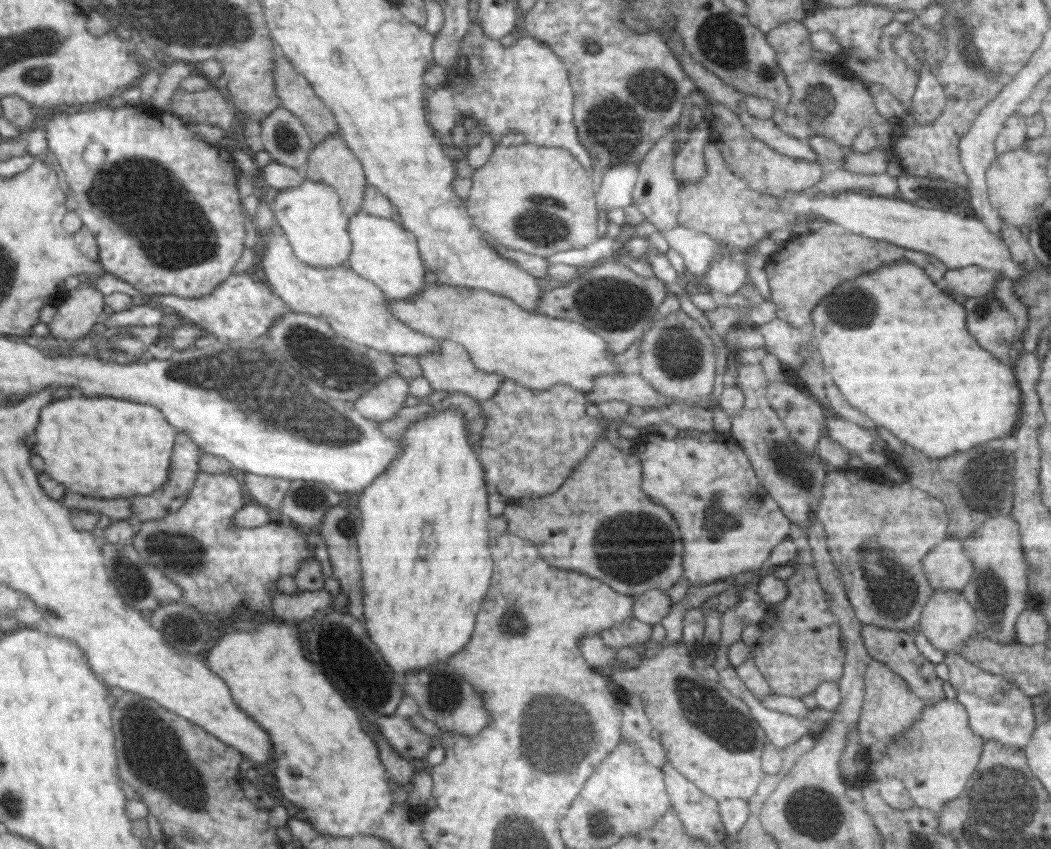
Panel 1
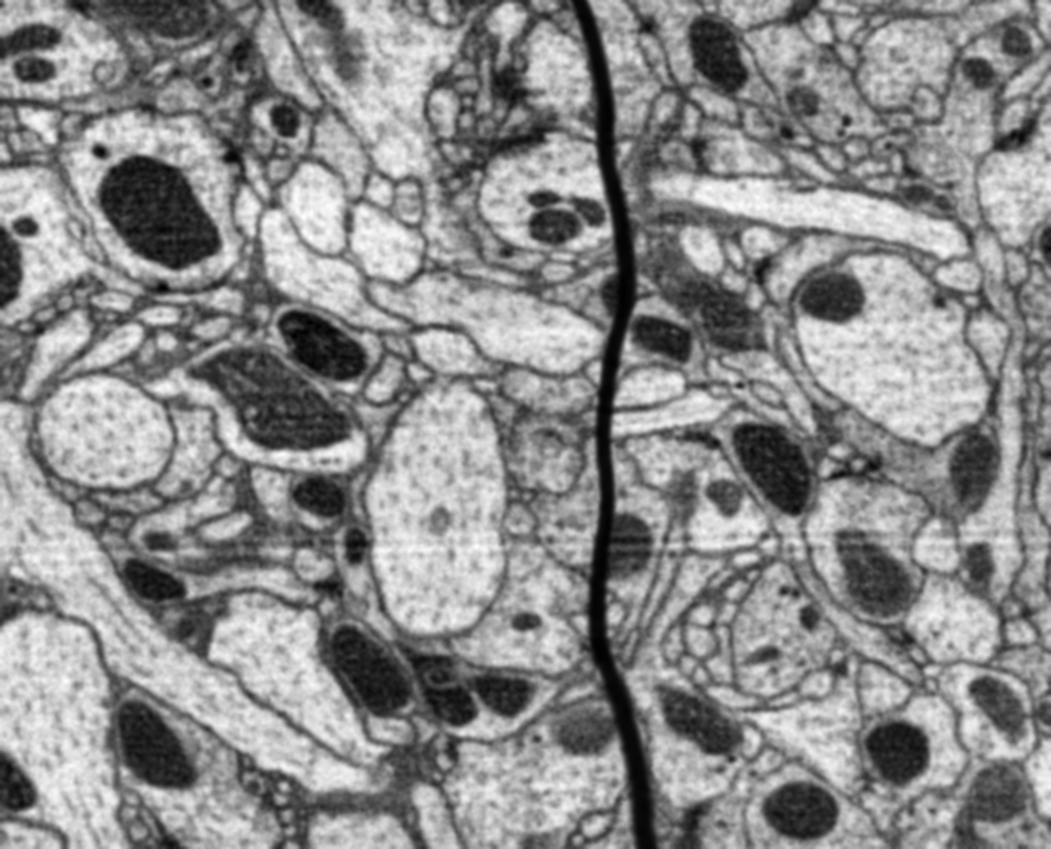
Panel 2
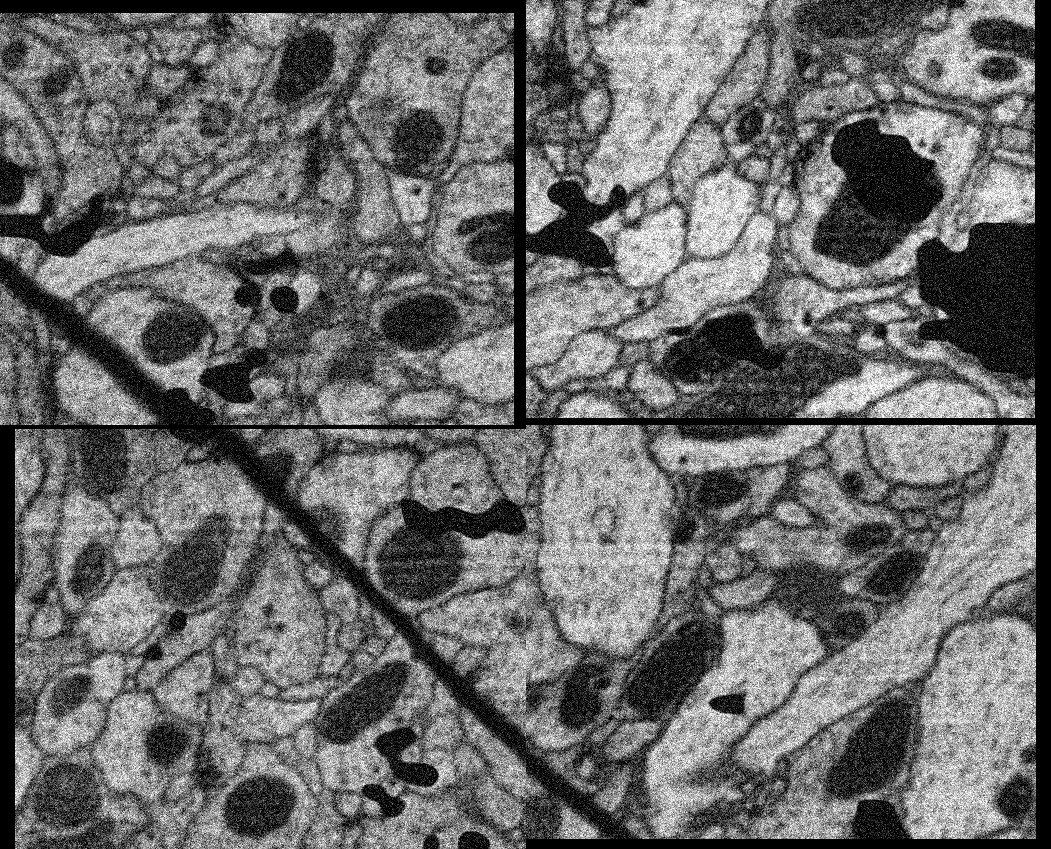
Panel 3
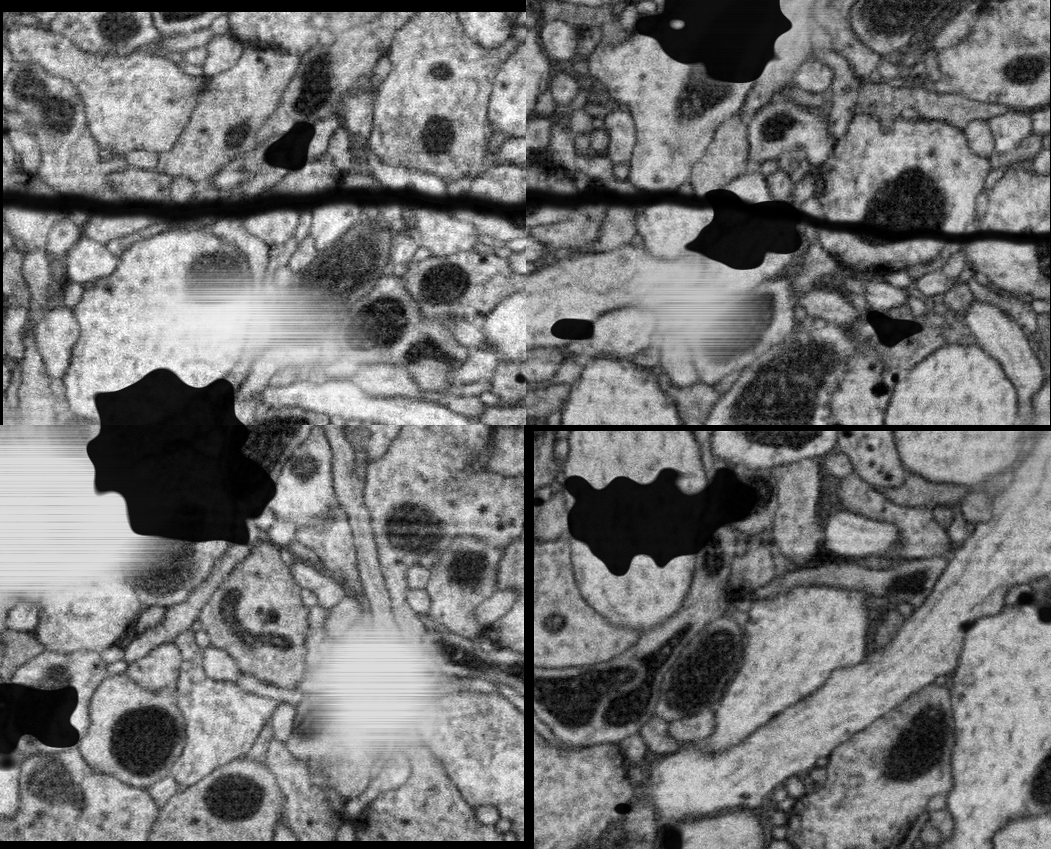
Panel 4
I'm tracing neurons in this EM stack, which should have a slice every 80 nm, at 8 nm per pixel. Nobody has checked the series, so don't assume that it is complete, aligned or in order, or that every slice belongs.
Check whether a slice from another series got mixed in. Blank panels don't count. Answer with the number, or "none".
none

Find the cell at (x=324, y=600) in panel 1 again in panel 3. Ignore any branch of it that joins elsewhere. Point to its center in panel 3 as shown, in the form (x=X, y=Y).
(x=744, y=593)

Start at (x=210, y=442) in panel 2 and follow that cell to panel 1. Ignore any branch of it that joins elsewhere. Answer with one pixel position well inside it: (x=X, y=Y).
(x=186, y=456)

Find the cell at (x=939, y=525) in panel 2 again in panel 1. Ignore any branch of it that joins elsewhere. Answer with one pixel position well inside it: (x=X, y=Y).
(x=947, y=569)

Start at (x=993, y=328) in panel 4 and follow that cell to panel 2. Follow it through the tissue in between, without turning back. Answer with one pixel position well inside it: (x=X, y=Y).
(x=61, y=341)

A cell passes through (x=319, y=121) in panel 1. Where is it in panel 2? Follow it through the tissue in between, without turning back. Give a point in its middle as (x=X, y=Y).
(x=286, y=74)

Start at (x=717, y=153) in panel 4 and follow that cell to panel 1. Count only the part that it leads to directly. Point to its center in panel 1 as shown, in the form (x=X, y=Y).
(x=334, y=164)

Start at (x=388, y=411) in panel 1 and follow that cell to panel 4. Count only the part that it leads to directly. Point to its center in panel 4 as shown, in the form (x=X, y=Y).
(x=675, y=360)

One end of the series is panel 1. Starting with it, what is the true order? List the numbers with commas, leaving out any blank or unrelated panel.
1, 3, 2, 4

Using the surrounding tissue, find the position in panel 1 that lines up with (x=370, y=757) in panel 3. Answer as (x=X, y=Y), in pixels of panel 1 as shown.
(x=708, y=769)

